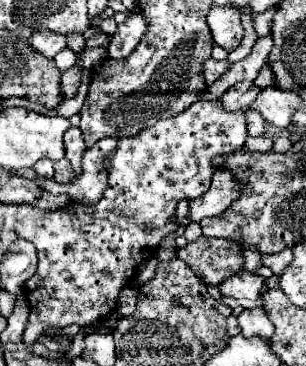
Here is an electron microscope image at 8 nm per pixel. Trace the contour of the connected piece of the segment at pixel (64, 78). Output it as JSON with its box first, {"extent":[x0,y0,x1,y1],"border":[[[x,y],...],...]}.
{"extent":[61,67,81,99],"border":[[[71,67],[69,71],[65,71],[61,75],[61,91],[63,91],[63,99],[71,99],[77,93],[77,87],[81,83],[81,73],[77,67]]]}

